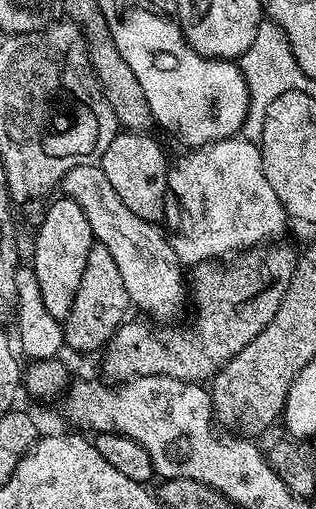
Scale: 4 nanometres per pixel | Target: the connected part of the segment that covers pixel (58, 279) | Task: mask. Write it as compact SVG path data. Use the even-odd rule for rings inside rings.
M58 197L46 211L36 235L31 264L42 293L44 307L59 321L64 321L75 301L76 291L87 265L88 253L96 240L83 210L75 202Z

